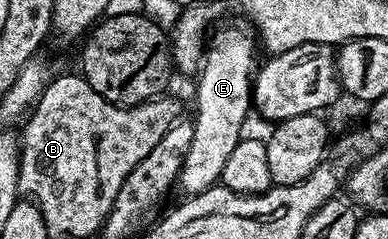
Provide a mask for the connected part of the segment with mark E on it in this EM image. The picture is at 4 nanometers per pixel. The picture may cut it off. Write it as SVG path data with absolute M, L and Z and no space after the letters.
M226 25L223 29L217 29L215 28L209 34L202 63L196 74L196 80L198 80L198 114L192 118L194 134L190 144L186 146L186 152L182 155L182 170L178 172L176 178L177 188L179 190L182 188L183 194L186 195L202 193L205 189L219 184L228 155L232 155L236 143L241 141L244 136L242 124L245 123L246 116L252 113L254 78L260 65L260 57L254 54L254 45L256 49L255 34L249 28L246 28L247 30L241 29L238 25Z

